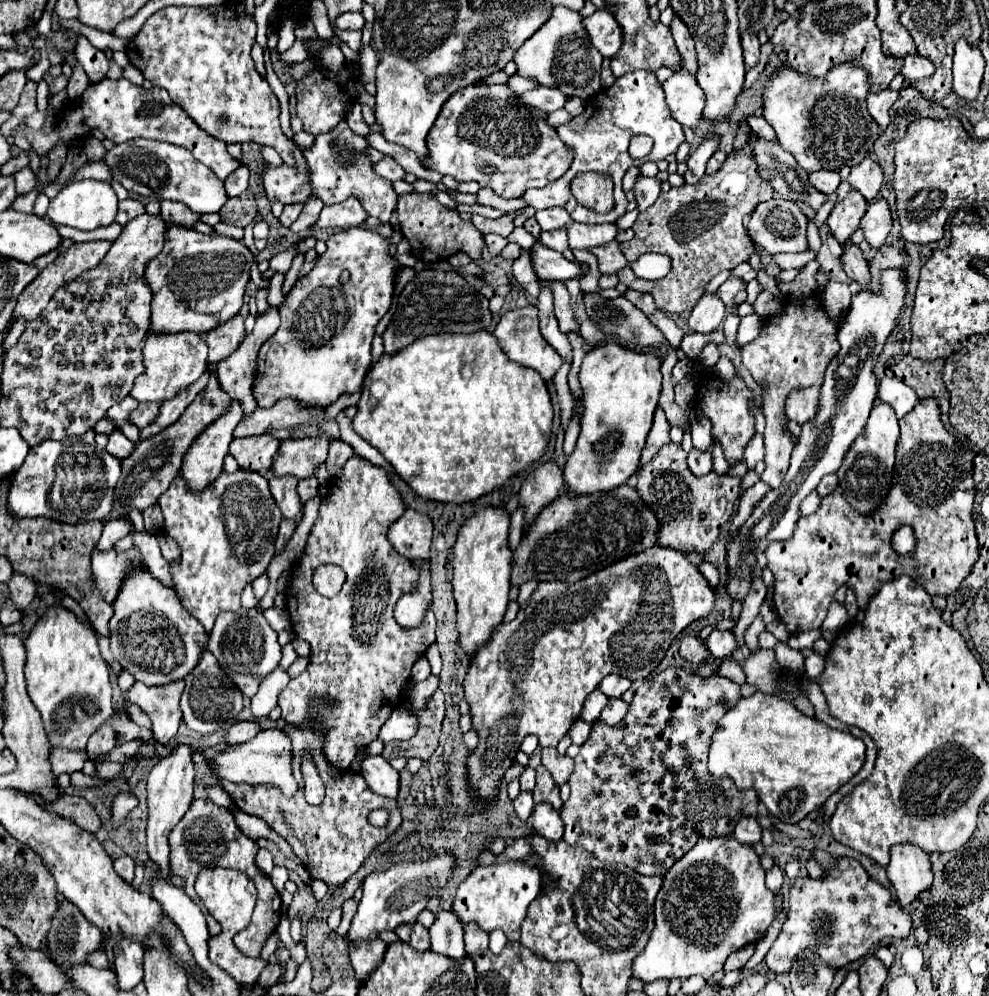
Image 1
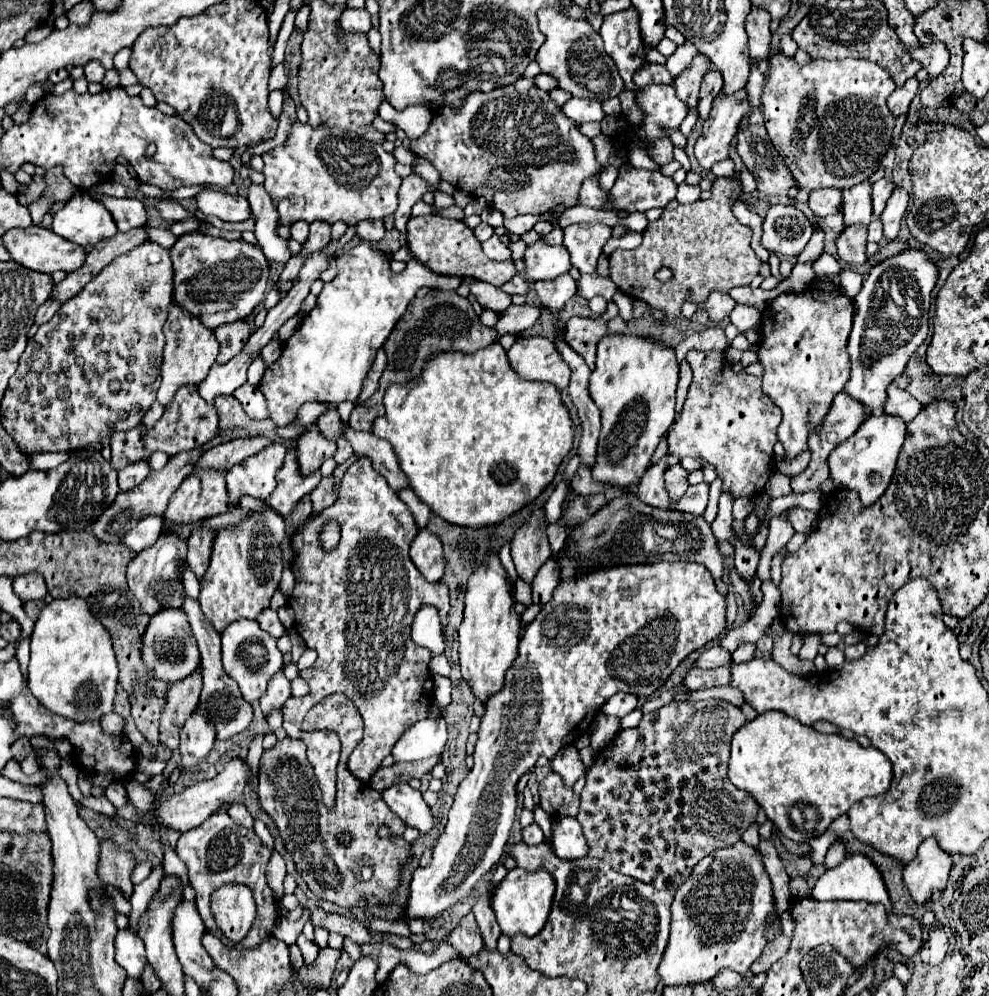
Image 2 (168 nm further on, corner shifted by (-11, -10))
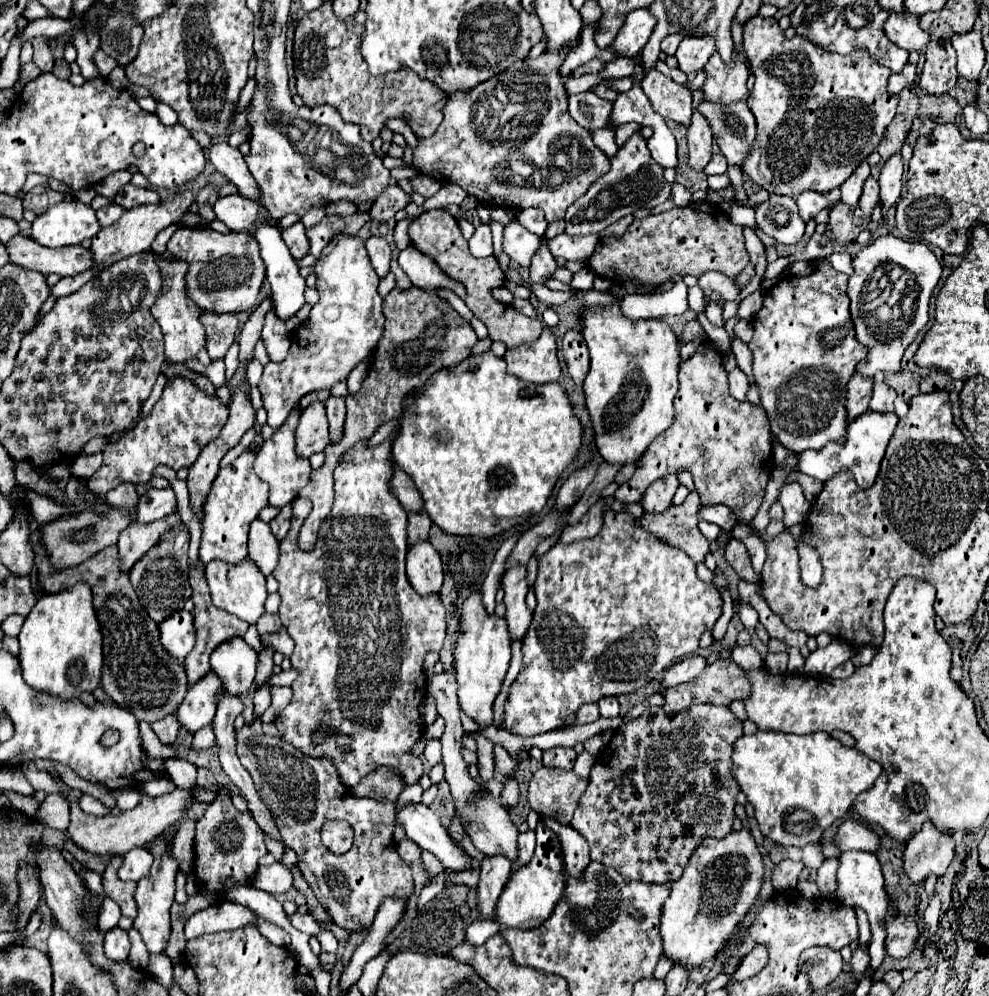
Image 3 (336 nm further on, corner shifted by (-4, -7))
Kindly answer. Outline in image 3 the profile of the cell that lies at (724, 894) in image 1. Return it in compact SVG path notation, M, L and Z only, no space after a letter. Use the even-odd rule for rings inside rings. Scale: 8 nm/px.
M730 832L720 840L706 838L692 854L684 874L672 884L670 896L664 902L660 924L664 956L672 964L692 970L722 952L738 924L754 906L762 878L762 854L750 832Z

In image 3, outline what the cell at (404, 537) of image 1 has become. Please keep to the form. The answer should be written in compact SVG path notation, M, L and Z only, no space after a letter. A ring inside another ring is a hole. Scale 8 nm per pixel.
M430 542L414 544L408 548L406 574L418 594L424 596L430 592L440 592L444 578L442 562L440 562L440 554Z

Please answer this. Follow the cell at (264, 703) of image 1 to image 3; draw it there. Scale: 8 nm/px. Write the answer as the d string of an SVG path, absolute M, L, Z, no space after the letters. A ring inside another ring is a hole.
M266 648L266 650L262 650L262 652L260 652L260 662L258 662L256 680L254 680L258 688L264 688L264 686L268 686L268 682L270 682L272 668L274 668L272 654L274 654L274 650L272 650L272 648Z

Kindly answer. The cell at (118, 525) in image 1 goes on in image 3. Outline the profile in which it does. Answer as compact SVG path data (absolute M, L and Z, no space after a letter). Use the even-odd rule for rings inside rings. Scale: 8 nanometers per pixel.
M150 488L146 494L140 496L138 508L136 508L136 522L148 524L154 520L160 520L160 516L166 516L176 508L176 496L172 488Z

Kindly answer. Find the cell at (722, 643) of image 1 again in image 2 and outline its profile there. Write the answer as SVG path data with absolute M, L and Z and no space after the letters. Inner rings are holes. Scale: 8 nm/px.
M715 645L711 649L705 649L699 659L695 661L695 665L699 669L715 669L715 667L721 667L721 665L729 665L731 663L731 655L729 651L725 651L723 647Z

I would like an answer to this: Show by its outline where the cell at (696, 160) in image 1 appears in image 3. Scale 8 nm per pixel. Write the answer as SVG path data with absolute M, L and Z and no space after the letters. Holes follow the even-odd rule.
M714 52L704 70L708 78L702 90L708 102L730 106L730 104L748 100L750 96L750 90L746 88L748 68L746 68L746 62L738 54L734 54L732 64L724 64L720 56Z

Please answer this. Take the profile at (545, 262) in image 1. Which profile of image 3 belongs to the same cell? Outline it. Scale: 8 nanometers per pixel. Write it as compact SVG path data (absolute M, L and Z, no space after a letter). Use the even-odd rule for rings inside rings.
M510 222L504 228L504 252L516 266L528 268L532 256L540 248L540 238L528 230L524 230L518 222Z

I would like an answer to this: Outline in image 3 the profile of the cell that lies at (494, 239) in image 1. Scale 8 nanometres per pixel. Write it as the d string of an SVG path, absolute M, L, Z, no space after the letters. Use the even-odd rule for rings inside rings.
M478 224L476 226L476 232L470 238L470 252L476 258L492 256L492 234L490 234L490 226L486 226L486 224Z

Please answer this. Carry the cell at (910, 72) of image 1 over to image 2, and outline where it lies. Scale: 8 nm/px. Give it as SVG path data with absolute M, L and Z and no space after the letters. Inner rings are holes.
M943 43L919 45L919 47L911 49L911 57L923 63L929 77L937 77L943 71L943 67L947 67L947 63L949 63L949 51Z

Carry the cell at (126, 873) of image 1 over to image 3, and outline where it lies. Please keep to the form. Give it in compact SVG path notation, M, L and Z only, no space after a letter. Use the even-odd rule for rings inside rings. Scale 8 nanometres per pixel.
M132 848L130 852L124 854L124 862L118 870L120 880L134 880L138 882L140 878L148 876L152 866L152 854L146 848Z

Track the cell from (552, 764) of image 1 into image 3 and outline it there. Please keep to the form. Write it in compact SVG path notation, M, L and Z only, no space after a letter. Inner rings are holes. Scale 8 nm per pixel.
M550 748L544 752L544 766L552 766L552 768L560 768L560 770L572 770L576 760L576 752L572 748Z

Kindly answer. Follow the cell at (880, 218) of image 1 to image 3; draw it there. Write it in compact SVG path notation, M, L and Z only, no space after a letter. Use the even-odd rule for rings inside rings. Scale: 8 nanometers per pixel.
M894 154L882 168L880 174L880 202L882 202L882 220L886 212L898 202L902 194L902 156Z

